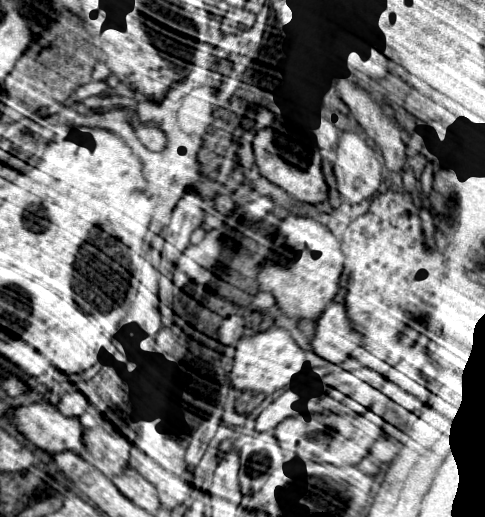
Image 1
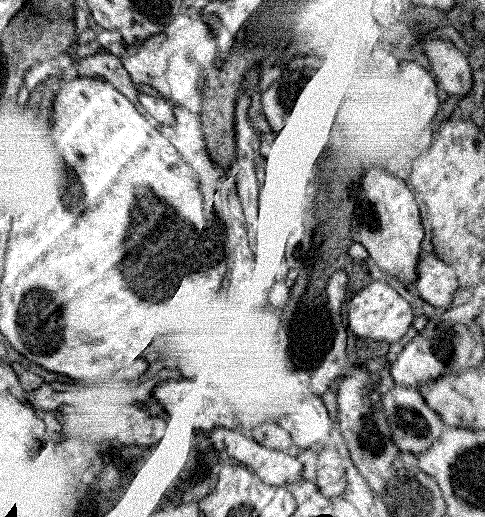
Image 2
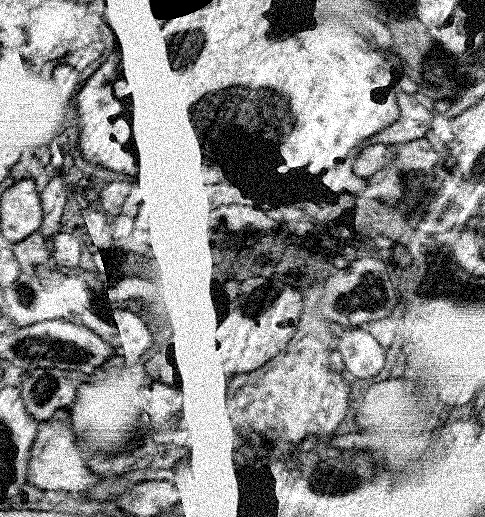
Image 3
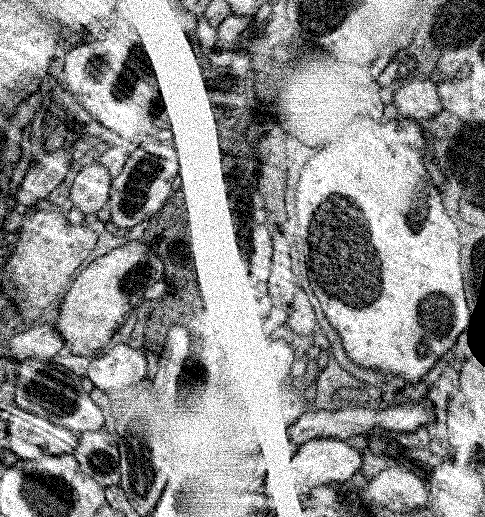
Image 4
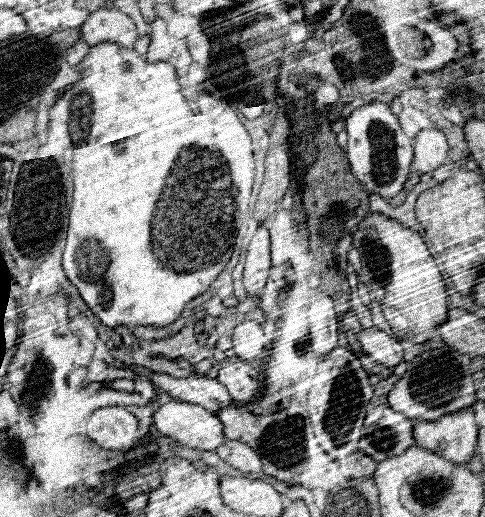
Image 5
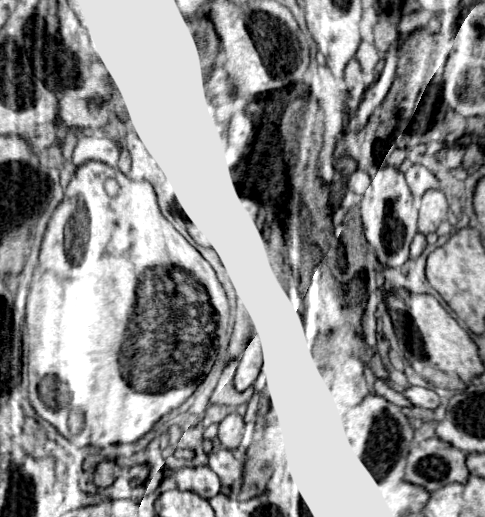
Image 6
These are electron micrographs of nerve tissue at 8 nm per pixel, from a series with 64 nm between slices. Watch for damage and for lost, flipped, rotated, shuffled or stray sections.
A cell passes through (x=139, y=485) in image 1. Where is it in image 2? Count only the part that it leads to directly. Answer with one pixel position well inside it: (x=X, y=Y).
(x=271, y=436)

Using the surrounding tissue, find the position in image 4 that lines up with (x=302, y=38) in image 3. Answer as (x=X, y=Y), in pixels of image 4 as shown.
(x=398, y=209)

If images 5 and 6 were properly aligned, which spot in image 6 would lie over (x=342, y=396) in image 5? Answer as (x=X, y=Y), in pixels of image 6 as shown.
(x=381, y=443)

